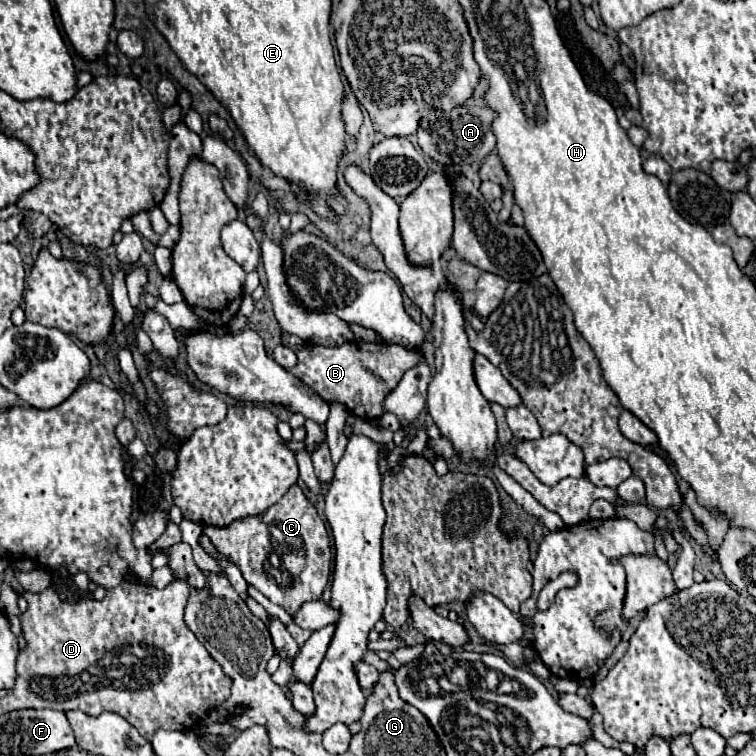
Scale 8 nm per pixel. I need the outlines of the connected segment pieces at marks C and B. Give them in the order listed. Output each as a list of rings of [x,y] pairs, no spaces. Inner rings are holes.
[[[291,486],[287,494],[263,514],[233,522],[231,526],[203,526],[217,552],[225,554],[241,570],[247,584],[257,588],[273,604],[279,604],[291,616],[305,602],[321,600],[331,576],[331,542],[323,520],[315,506],[305,498],[299,486]],[[271,558],[279,558],[279,566],[269,566]]]
[[[345,342],[341,346],[317,346],[305,344],[297,350],[297,364],[289,368],[303,384],[313,388],[325,402],[339,402],[347,406],[359,418],[375,420],[383,414],[383,398],[397,386],[403,374],[423,358],[421,352],[411,352],[397,344],[369,344],[369,342]]]

